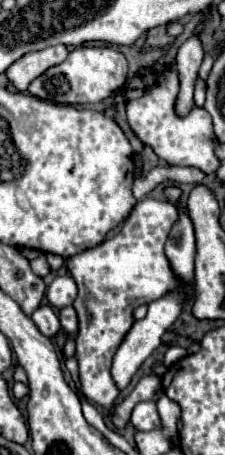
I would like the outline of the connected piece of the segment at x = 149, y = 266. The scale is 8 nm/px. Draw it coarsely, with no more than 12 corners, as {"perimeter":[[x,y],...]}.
{"perimeter":[[148,197],[70,257],[80,389],[118,397],[110,365],[132,311],[182,287],[164,253],[176,205]]}

